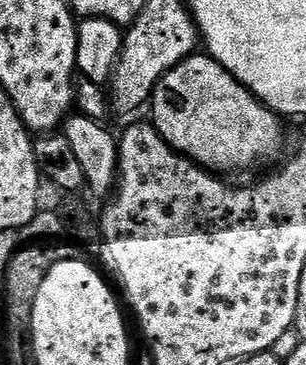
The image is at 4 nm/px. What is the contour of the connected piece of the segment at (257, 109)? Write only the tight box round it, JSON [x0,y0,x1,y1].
[150,52,284,176]

